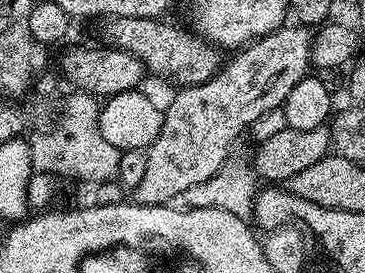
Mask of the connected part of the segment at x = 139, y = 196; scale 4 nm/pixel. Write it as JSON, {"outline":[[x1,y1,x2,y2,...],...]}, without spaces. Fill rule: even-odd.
{"outline":[[283,24,278,30,273,30,271,34,265,34,262,38,257,39,239,49,238,54,234,59,227,61,221,70,212,75,208,80,204,80,204,84,196,84,195,86,184,86,177,91,178,95,170,102,170,107,165,107,162,115,162,130,156,136,156,140,146,150,148,156,148,169,144,172,140,184,136,184,136,188,132,192,132,198,137,205,140,206,164,206,173,203,185,190,192,188,196,184,204,184,212,175,219,173,223,169,222,166,226,162,226,157,230,154,230,149,234,146,234,141,237,140,241,134,245,135,260,116,264,116,264,112,272,112,279,109,282,103,285,102,288,92,292,92,292,88,296,88,296,84,300,84,300,80,307,77,308,71,311,69,310,64,310,49,312,43,312,34,307,27,301,24]]}

